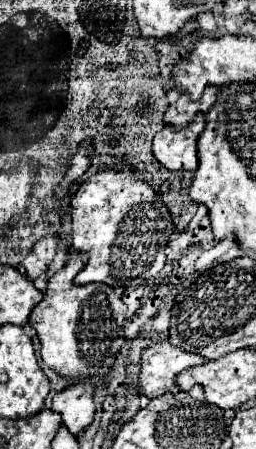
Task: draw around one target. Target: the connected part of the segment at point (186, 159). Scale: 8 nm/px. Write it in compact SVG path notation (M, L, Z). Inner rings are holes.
M195 115L191 123L185 125L185 129L175 129L171 125L165 125L155 137L153 137L153 155L161 165L165 165L171 171L177 169L197 169L197 139L205 129L205 115Z

